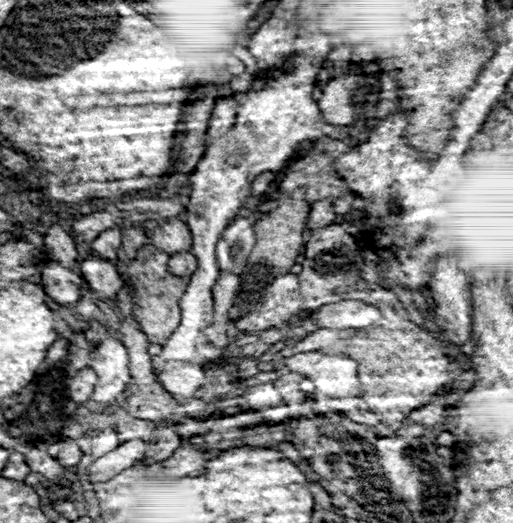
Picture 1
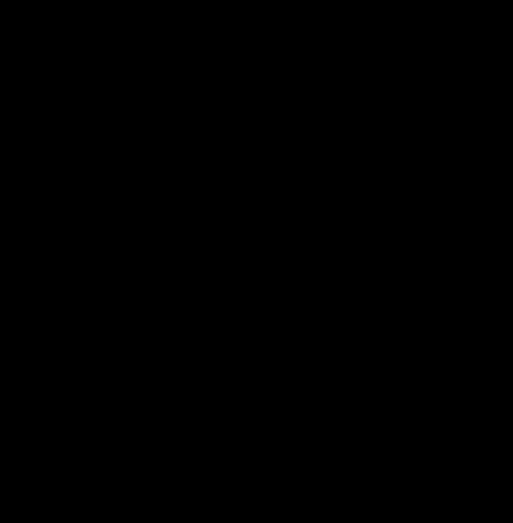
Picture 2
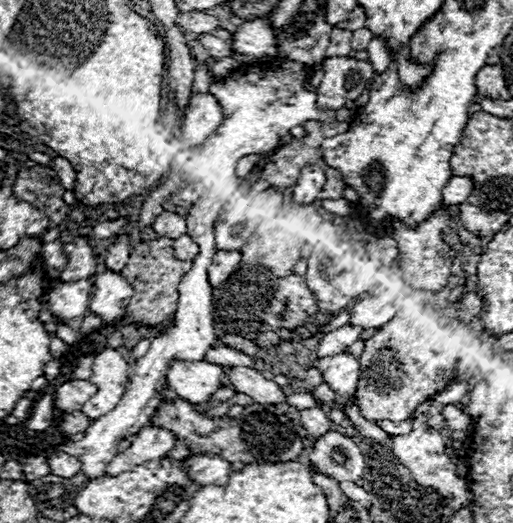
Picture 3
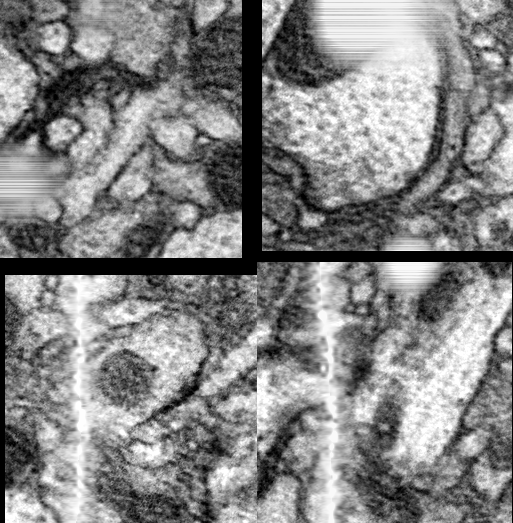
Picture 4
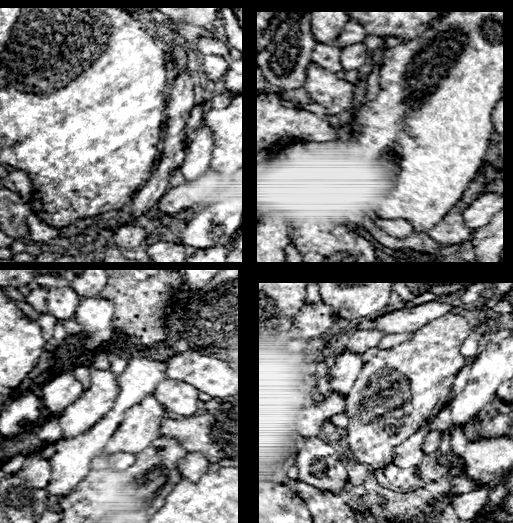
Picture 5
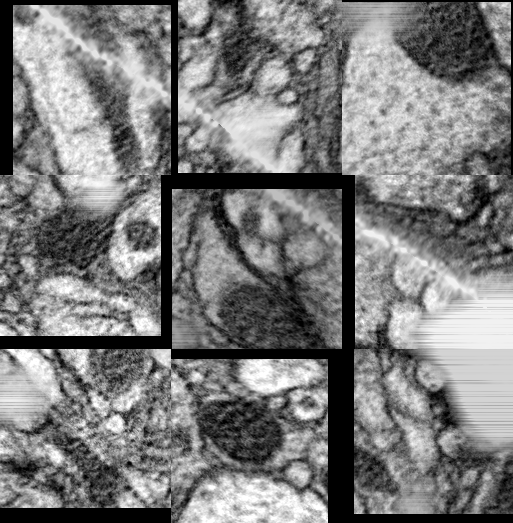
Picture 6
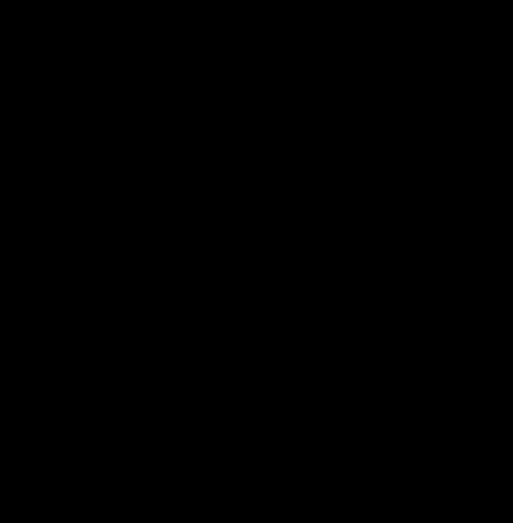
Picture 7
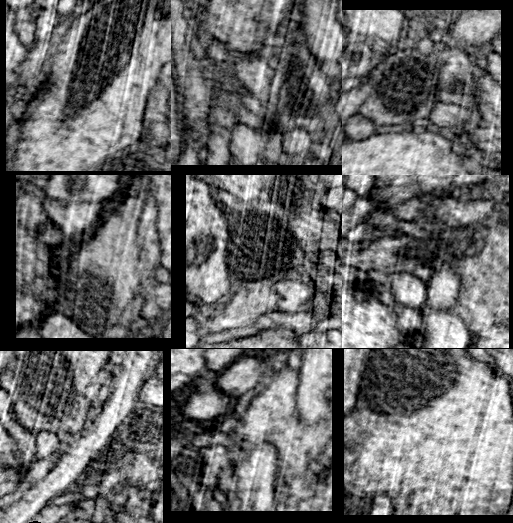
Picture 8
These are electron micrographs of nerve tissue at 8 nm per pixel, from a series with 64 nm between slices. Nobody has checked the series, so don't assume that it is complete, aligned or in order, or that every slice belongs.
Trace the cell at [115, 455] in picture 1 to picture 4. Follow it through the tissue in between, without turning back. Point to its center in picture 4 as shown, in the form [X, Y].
[137, 178]

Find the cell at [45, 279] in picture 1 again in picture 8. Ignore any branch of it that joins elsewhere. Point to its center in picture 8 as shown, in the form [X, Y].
[408, 290]

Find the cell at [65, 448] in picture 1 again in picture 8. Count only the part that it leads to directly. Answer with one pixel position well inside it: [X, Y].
[214, 457]

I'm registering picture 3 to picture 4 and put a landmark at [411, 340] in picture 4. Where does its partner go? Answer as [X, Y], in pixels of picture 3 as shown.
[401, 82]

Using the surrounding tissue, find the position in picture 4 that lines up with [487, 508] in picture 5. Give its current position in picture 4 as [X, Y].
[239, 482]

